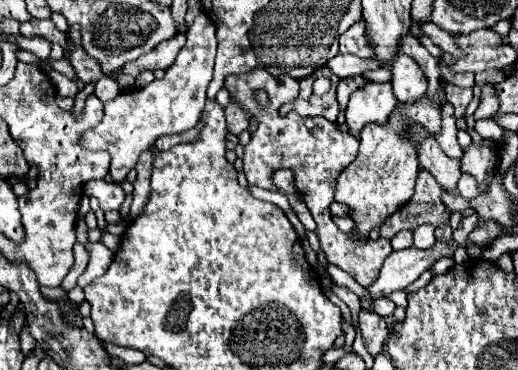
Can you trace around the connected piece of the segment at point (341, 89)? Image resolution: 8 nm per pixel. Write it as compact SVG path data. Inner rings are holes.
M352 76L352 78L342 78L342 80L340 80L340 84L338 84L338 102L340 102L340 110L346 108L350 94L352 94L356 88L360 88L364 82L366 82L364 76Z

